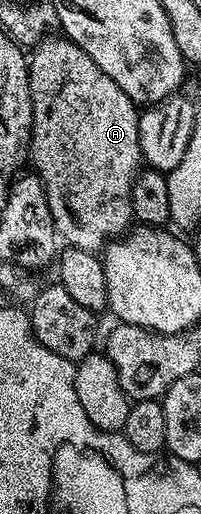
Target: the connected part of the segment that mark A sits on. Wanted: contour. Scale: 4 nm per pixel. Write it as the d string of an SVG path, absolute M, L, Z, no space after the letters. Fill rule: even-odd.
M45 36L39 43L31 47L30 57L28 58L28 79L30 80L30 96L32 97L30 162L36 165L34 173L44 186L46 200L50 204L50 216L56 225L57 235L67 245L74 248L100 252L103 251L109 242L121 237L134 222L132 213L132 183L136 181L138 171L142 166L140 141L138 140L140 110L136 103L130 100L130 96L126 96L126 92L122 92L122 88L118 88L118 84L114 84L114 80L110 80L110 76L106 76L106 72L102 72L102 68L98 68L98 64L94 64L94 60L90 60L90 56L86 56L86 52L82 52L82 48L78 48L78 44L74 44L67 36L54 37L56 36Z

